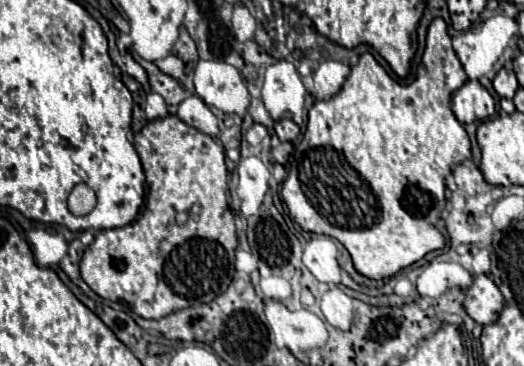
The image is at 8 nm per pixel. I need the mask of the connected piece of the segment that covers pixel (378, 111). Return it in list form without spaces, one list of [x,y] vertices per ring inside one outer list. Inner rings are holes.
[[[436,17],[428,27],[422,67],[410,85],[394,81],[370,53],[364,53],[342,91],[332,99],[316,101],[308,113],[306,133],[290,157],[288,177],[282,183],[282,199],[290,217],[304,231],[338,239],[348,249],[356,271],[376,281],[388,279],[426,253],[442,249],[446,239],[436,223],[446,205],[444,179],[454,163],[470,159],[470,139],[450,107],[452,93],[466,81],[442,17]]]

